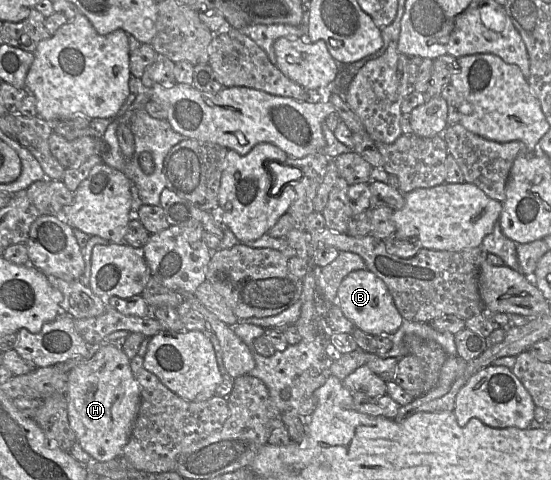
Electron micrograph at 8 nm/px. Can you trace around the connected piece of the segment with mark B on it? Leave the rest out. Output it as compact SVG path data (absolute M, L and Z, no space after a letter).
M368 269L352 271L343 279L336 304L355 327L371 335L393 335L404 321L386 284Z

